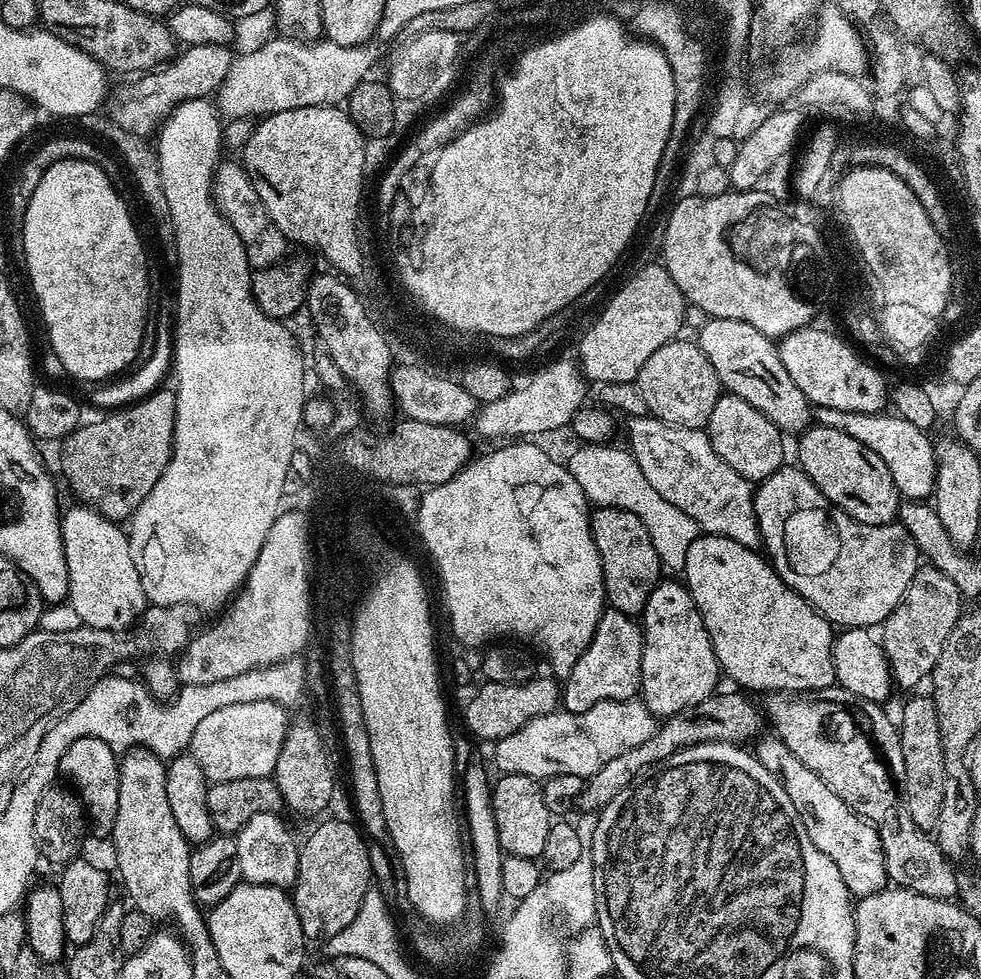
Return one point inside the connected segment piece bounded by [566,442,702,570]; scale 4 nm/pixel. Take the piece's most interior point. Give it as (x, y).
(610, 477)

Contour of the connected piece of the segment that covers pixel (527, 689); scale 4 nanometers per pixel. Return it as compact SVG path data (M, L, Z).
M551 675L542 676L524 684L481 683L481 688L469 698L464 708L465 726L478 739L495 742L506 738L506 734L514 734L514 730L518 730L526 721L557 711L562 700L561 685Z

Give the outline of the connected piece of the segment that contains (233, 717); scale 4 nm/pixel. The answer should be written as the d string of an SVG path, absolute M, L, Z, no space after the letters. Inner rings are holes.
M274 700L222 706L222 710L214 710L214 714L198 722L198 730L192 735L190 754L212 782L271 777L290 723L290 717L284 711L285 705Z

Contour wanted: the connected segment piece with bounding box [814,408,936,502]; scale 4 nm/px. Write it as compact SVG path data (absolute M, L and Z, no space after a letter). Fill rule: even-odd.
M816 408L814 420L817 424L825 424L834 430L842 430L842 434L850 434L850 438L858 438L862 446L870 446L882 462L886 462L890 470L890 478L894 478L894 486L898 486L901 497L905 501L927 501L936 491L936 449L934 440L925 429L906 422L906 418L882 412L851 412L850 410L834 410L833 408Z

